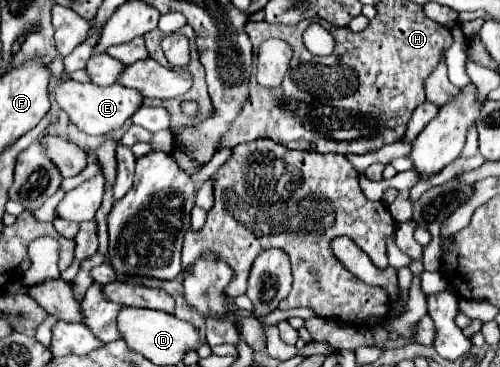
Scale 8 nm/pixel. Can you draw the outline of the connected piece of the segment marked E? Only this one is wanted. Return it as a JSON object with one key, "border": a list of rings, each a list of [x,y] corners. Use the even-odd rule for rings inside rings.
{"border":[[[65,81],[59,83],[55,89],[55,101],[61,105],[61,109],[67,111],[71,121],[87,135],[107,135],[115,129],[119,129],[127,119],[133,117],[135,111],[143,105],[143,95],[139,91],[133,91],[123,85],[115,87],[99,87],[93,83],[77,83],[77,81]]]}

